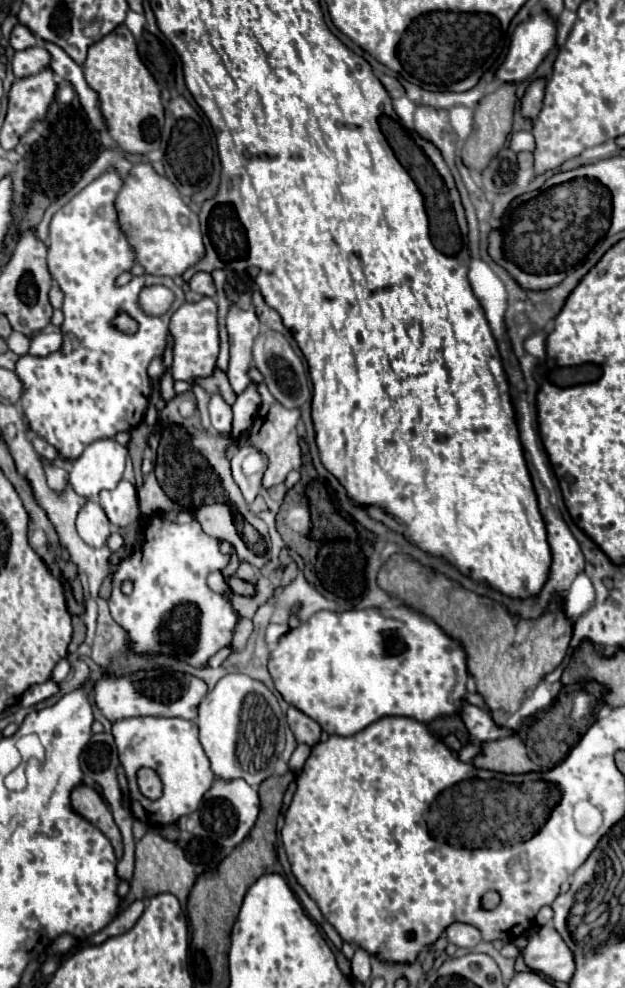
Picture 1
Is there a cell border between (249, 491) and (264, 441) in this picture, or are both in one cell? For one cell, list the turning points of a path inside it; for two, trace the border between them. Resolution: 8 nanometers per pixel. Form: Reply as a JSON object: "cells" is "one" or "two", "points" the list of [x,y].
{"cells":"two","points":[[238,448],[248,445],[257,448],[266,455],[268,467],[262,478],[262,486]]}

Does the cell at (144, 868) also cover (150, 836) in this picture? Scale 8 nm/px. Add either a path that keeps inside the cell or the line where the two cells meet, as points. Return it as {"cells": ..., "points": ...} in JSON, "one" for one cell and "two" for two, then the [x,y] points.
{"cells":"one","points":[[147,852]]}

